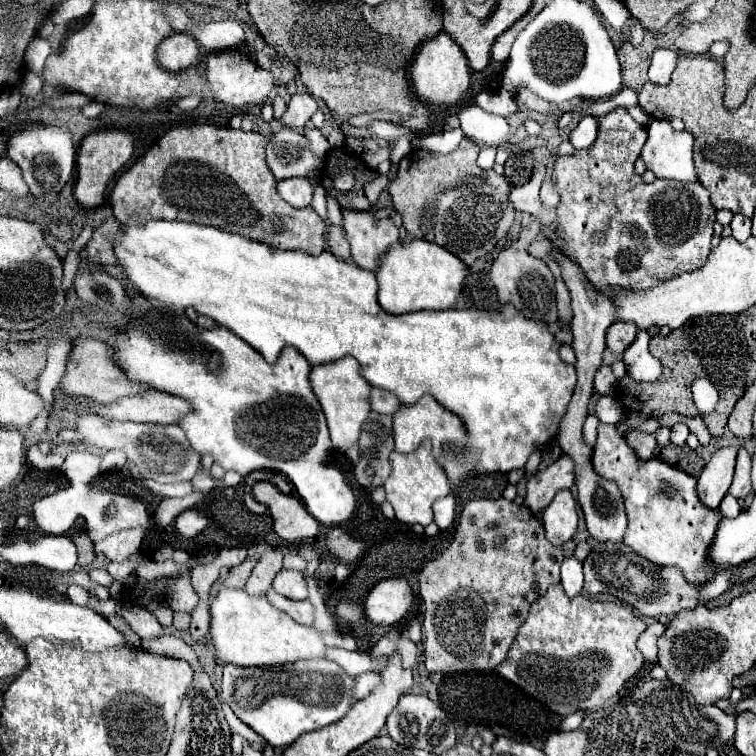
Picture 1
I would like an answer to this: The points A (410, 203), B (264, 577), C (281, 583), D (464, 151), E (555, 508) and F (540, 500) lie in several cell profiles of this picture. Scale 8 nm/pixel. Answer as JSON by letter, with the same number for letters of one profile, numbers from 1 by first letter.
{"A":1,"B":2,"C":3,"D":1,"E":4,"F":5}

